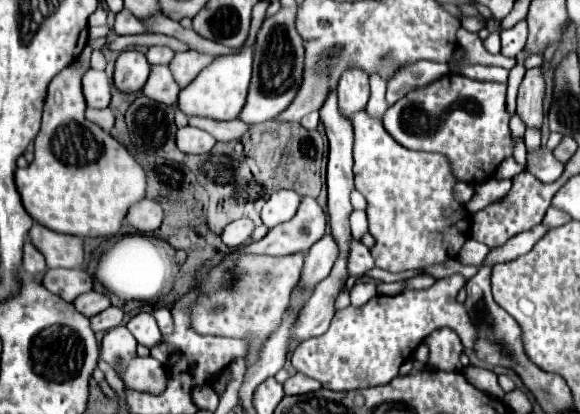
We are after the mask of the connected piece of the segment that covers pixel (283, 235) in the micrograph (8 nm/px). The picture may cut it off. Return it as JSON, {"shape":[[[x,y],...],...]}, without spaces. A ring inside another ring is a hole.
{"shape":[[[302,197],[296,215],[272,227],[258,243],[250,243],[240,253],[264,253],[264,255],[292,255],[296,251],[308,251],[326,233],[326,213],[314,197]]]}

